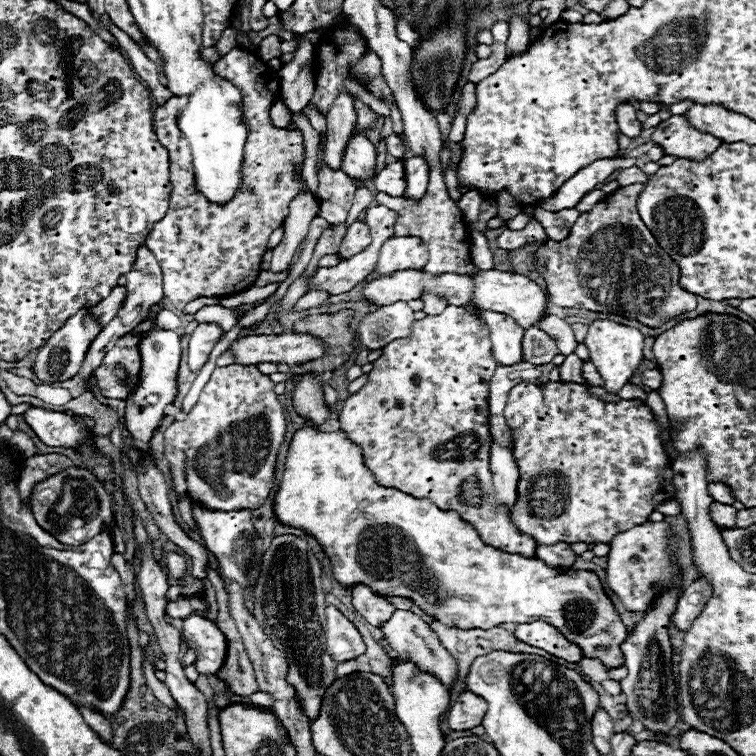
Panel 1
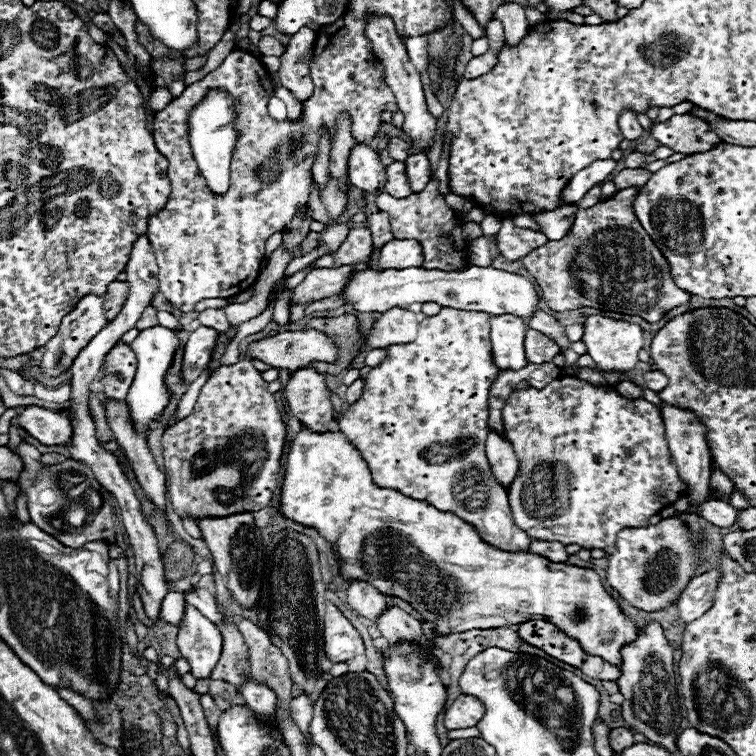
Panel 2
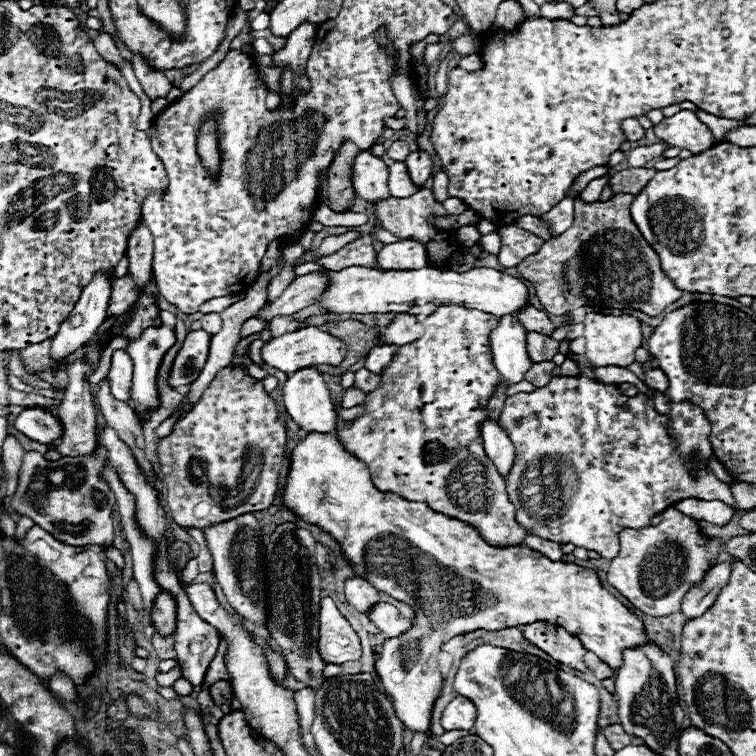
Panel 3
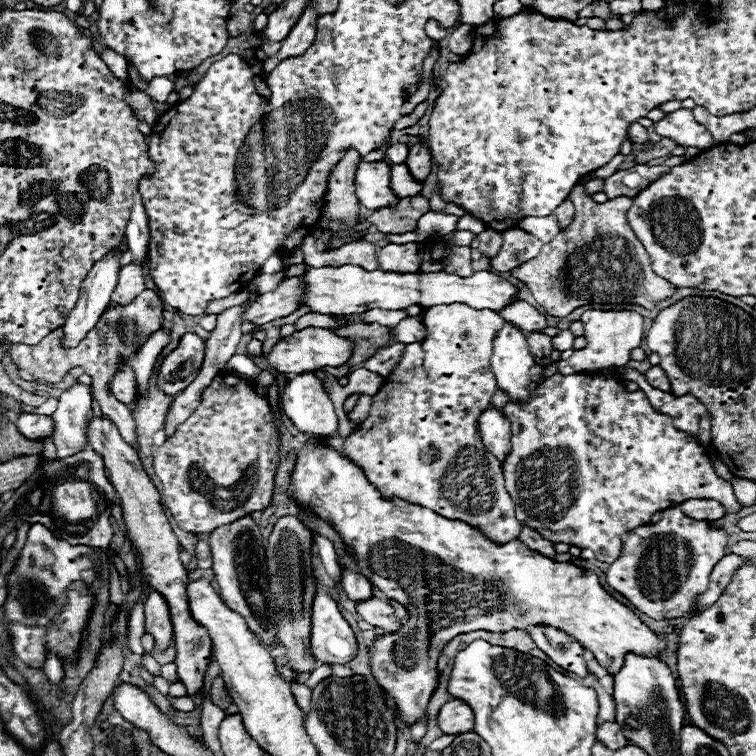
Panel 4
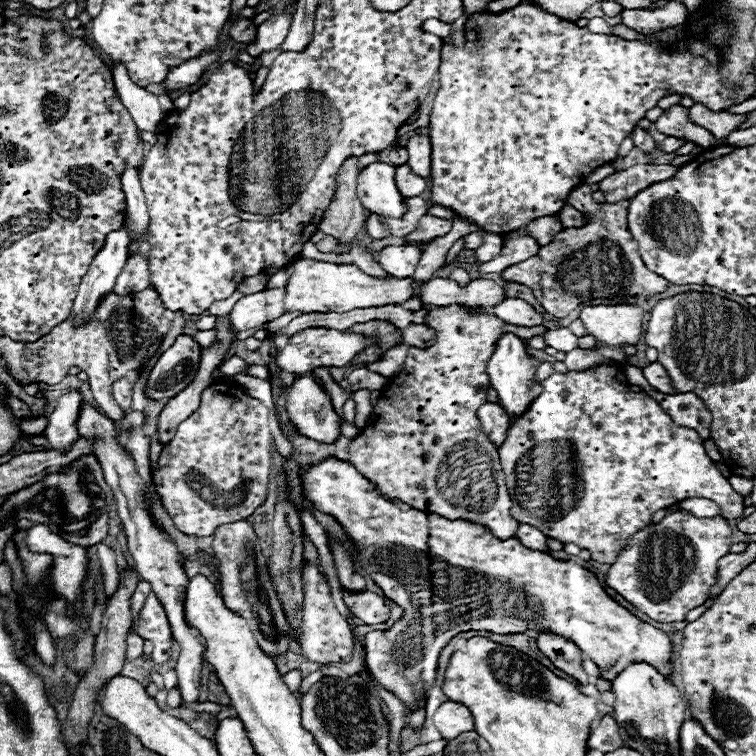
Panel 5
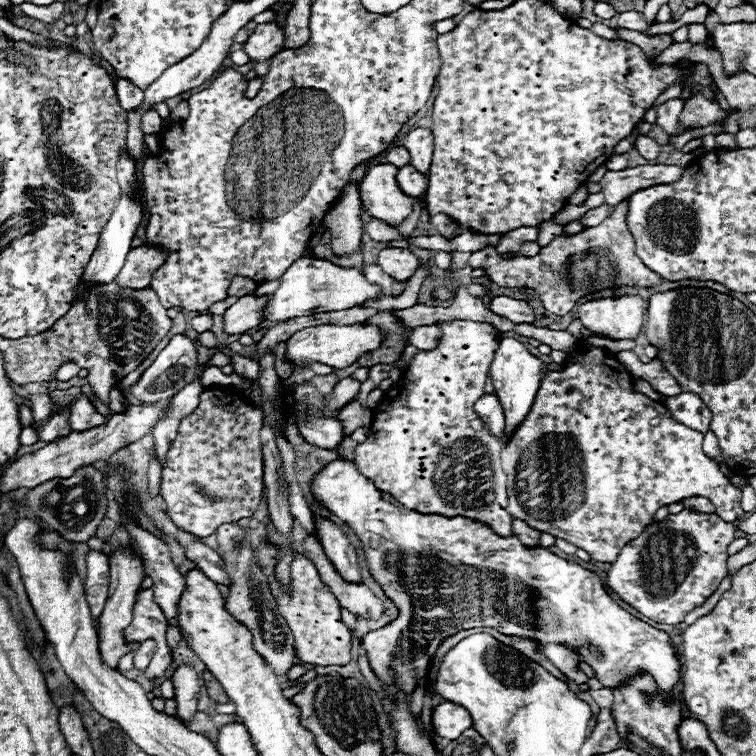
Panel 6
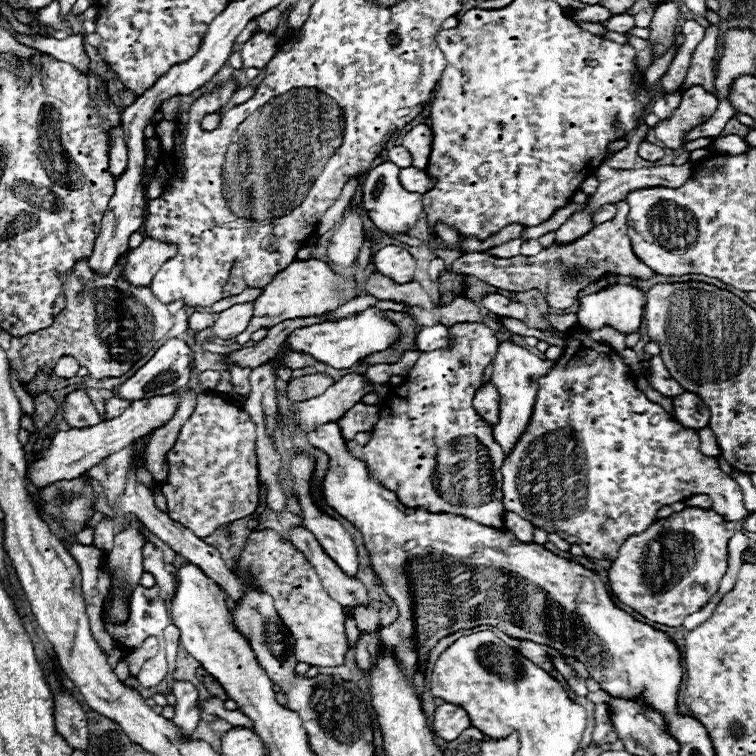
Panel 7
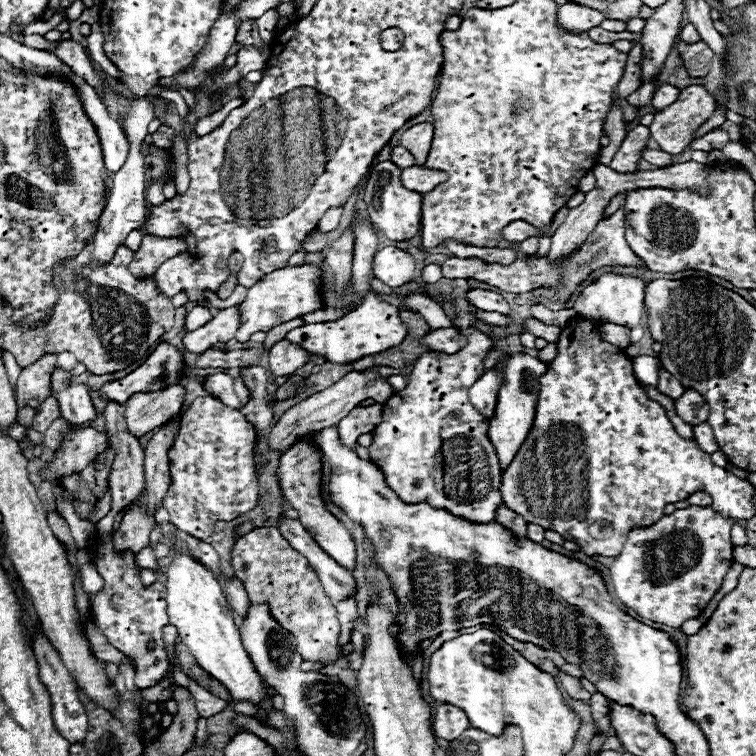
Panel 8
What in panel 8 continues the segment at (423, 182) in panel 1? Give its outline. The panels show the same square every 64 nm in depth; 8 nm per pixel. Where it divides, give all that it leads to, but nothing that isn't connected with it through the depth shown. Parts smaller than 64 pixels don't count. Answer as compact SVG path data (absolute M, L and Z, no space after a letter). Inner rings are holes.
M420 122L420 124L414 124L408 130L404 130L400 136L400 146L408 148L408 152L412 152L412 156L416 156L418 166L422 166L426 162L426 156L430 152L432 130L434 128L430 122Z

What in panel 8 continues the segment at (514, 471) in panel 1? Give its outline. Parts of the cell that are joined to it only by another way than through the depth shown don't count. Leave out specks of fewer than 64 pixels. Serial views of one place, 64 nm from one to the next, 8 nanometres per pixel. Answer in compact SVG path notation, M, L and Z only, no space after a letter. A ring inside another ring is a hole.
M496 364L490 370L486 370L470 388L470 402L488 420L494 416L500 386L502 386L502 372L500 372L500 364Z

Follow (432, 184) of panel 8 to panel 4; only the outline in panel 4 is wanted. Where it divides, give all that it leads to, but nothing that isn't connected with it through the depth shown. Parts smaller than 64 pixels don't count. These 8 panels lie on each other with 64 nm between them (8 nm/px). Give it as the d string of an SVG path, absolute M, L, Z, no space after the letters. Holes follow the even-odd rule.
M394 164L392 166L392 190L398 198L416 196L422 192L422 182L418 182L406 164Z

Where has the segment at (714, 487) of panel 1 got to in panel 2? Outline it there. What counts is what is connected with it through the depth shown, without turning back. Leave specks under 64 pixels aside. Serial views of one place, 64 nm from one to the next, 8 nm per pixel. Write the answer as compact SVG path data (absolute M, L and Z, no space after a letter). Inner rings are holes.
M712 468L712 472L710 472L710 486L726 492L728 496L732 494L732 488L734 488L732 480L730 480L726 474L722 474L718 468Z

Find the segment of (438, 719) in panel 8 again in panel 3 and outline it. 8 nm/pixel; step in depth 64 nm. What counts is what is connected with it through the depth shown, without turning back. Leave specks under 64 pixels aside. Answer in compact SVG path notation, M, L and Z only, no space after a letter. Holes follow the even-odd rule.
M456 696L446 710L442 712L440 724L446 732L450 730L472 730L476 722L476 706L470 700L464 700L464 696Z

